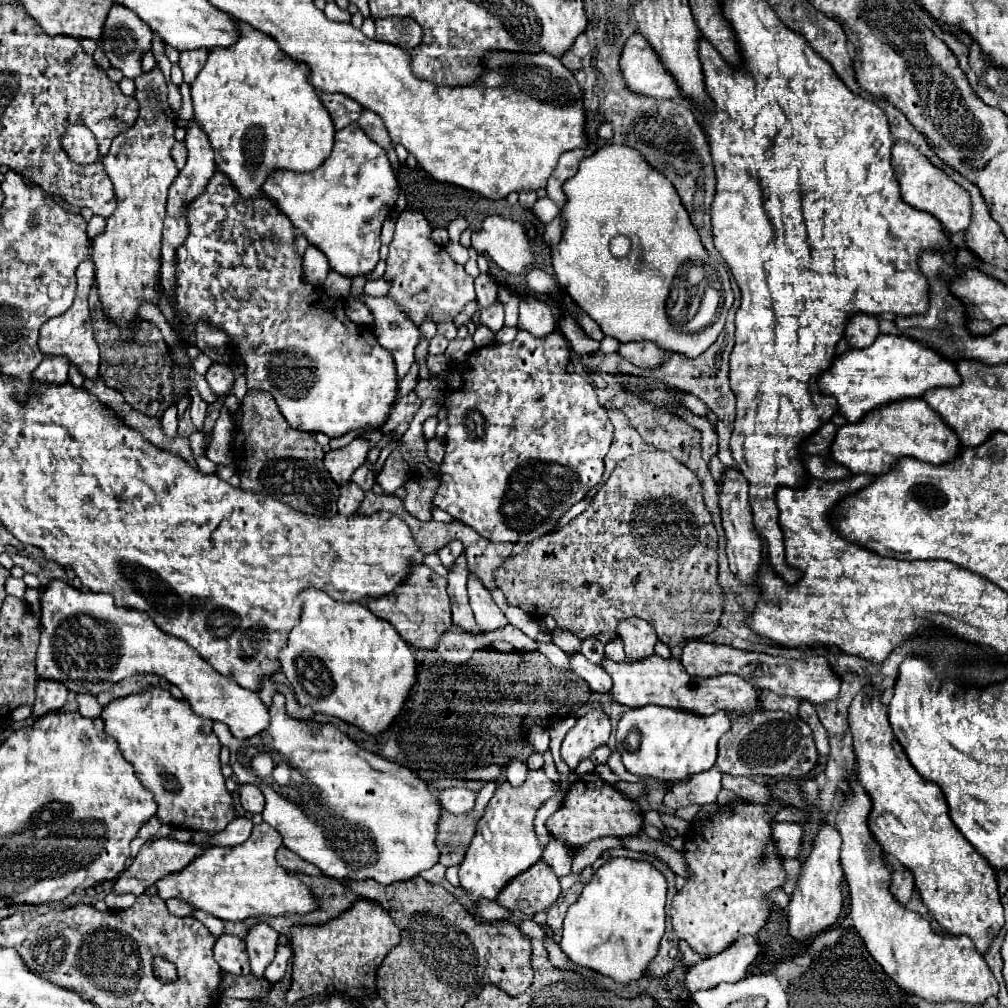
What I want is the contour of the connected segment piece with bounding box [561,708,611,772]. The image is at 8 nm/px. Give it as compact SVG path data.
M591 708L587 714L575 718L575 726L567 732L561 744L561 758L575 772L581 758L589 758L591 752L607 744L611 734L611 722L601 708Z

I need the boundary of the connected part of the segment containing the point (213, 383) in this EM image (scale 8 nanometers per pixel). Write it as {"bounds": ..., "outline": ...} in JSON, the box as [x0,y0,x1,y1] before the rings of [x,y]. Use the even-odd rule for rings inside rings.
{"bounds":[205,364,235,398],"outline":[[[213,364],[207,370],[205,378],[207,378],[209,388],[213,390],[213,394],[217,394],[219,398],[229,393],[235,380],[232,368],[223,364]]]}

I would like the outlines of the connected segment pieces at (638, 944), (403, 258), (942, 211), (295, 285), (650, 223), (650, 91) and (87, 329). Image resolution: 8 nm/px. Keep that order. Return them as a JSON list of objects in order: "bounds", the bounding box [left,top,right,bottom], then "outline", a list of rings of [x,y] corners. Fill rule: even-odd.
[{"bounds":[561,858,667,982],"outline":[[[613,858],[603,864],[593,878],[583,886],[575,904],[569,906],[563,920],[561,950],[579,966],[591,968],[615,982],[631,982],[645,974],[649,960],[657,954],[659,942],[665,932],[665,902],[667,902],[667,878],[645,860]]]},{"bounds":[383,210,475,324],"outline":[[[405,210],[397,218],[395,236],[389,244],[387,272],[383,278],[389,284],[387,296],[399,304],[405,316],[413,324],[421,324],[425,320],[433,320],[435,324],[453,322],[455,316],[475,300],[473,278],[465,272],[465,268],[449,258],[441,244],[431,238],[433,228],[425,220],[421,210]]]},{"bounds":[891,142,971,232],"outline":[[[895,142],[891,152],[891,164],[895,168],[899,186],[901,186],[901,198],[911,204],[913,208],[925,210],[933,214],[945,228],[945,232],[963,232],[971,224],[971,196],[965,188],[961,188],[957,182],[953,182],[941,168],[933,166],[927,156],[917,152],[913,144]]]},{"bounds":[175,170,397,438],"outline":[[[217,170],[213,174],[213,178],[209,180],[209,184],[205,186],[205,190],[187,204],[187,212],[185,212],[185,220],[189,224],[189,236],[185,238],[185,242],[177,248],[177,256],[175,256],[175,278],[177,278],[177,288],[175,288],[175,312],[177,316],[181,316],[181,320],[185,324],[197,324],[199,320],[205,320],[207,324],[221,328],[229,340],[231,352],[241,360],[241,364],[245,366],[245,378],[247,378],[247,390],[255,390],[255,392],[269,392],[283,418],[299,430],[305,432],[323,432],[329,438],[337,438],[343,436],[349,430],[357,430],[357,428],[365,428],[365,426],[381,426],[387,416],[389,416],[389,408],[395,400],[395,392],[397,392],[397,372],[395,372],[395,364],[393,364],[393,356],[389,356],[389,352],[385,348],[381,348],[381,344],[377,342],[377,338],[373,336],[371,328],[361,328],[359,324],[351,322],[345,314],[345,302],[343,300],[335,300],[331,302],[327,298],[327,294],[323,292],[323,288],[317,288],[313,284],[309,284],[303,278],[303,258],[297,252],[297,244],[295,244],[295,226],[291,224],[291,220],[277,210],[277,206],[265,198],[265,196],[257,196],[257,198],[243,198],[239,194],[239,190],[233,186],[233,182],[221,172]]]},{"bounds":[551,144,733,358],"outline":[[[605,144],[593,156],[581,160],[579,172],[563,184],[563,192],[567,198],[561,208],[563,238],[551,250],[553,270],[559,286],[577,302],[581,310],[585,310],[601,326],[605,336],[613,336],[619,342],[651,340],[661,350],[685,354],[689,358],[705,352],[717,340],[719,332],[725,326],[727,312],[733,306],[733,292],[725,266],[709,258],[673,184],[669,184],[669,180],[665,180],[659,170],[649,166],[639,150],[619,144]],[[619,234],[631,240],[631,252],[625,258],[613,258],[609,252],[609,240]],[[685,266],[701,266],[701,274],[705,274],[705,280],[713,280],[713,288],[719,292],[719,306],[713,324],[699,328],[693,324],[689,326],[691,318],[697,312],[695,304],[699,300],[699,292],[687,292],[687,298],[683,302],[679,300],[679,312],[673,310],[675,316],[671,316],[671,312],[667,310],[673,280],[677,272],[685,272]]]},{"bounds":[619,34,681,100],"outline":[[[633,34],[625,42],[619,68],[625,86],[635,94],[661,100],[681,96],[673,78],[665,72],[655,52],[649,48],[649,44],[645,44],[645,38],[641,38],[639,34]]]},{"bounds":[39,296,99,378],"outline":[[[87,296],[85,298],[75,298],[73,306],[67,312],[47,320],[41,326],[39,348],[41,348],[43,354],[67,356],[71,360],[71,364],[79,366],[81,374],[87,376],[87,378],[97,378],[99,376],[99,346],[97,346],[97,342],[93,338],[91,308],[89,308],[89,302],[87,302]]]}]

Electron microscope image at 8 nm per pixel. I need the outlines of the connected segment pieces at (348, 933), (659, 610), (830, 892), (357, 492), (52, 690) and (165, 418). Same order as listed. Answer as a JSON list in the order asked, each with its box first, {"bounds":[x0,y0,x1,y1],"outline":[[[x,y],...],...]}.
[{"bounds":[287,898,399,1004],"outline":[[[359,898],[341,916],[317,926],[293,926],[293,984],[287,992],[289,1004],[313,994],[347,994],[355,1000],[371,998],[375,992],[375,974],[391,948],[399,944],[399,928],[379,902]]]},{"bounds":[497,450,723,646],"outline":[[[655,450],[655,452],[639,452],[635,456],[629,456],[613,468],[611,476],[599,488],[599,492],[595,494],[595,498],[591,500],[591,504],[585,512],[581,512],[567,526],[555,530],[553,534],[545,534],[545,536],[529,542],[525,546],[525,552],[507,558],[505,564],[497,570],[497,586],[505,594],[509,604],[523,608],[535,620],[541,620],[547,614],[551,614],[559,628],[565,628],[579,638],[595,636],[601,642],[607,642],[617,634],[617,620],[631,618],[631,616],[647,620],[655,628],[659,640],[663,640],[667,646],[677,646],[681,642],[703,638],[709,632],[713,632],[713,628],[719,622],[719,616],[721,616],[721,610],[723,610],[723,606],[721,606],[723,594],[721,594],[721,588],[717,584],[717,532],[715,532],[711,516],[709,516],[709,512],[705,510],[705,504],[703,504],[701,484],[697,484],[697,478],[693,476],[693,472],[689,468],[685,468],[681,462],[677,462],[669,452]]]},{"bounds":[789,822,843,940],"outline":[[[823,822],[819,826],[819,832],[813,840],[811,852],[805,858],[805,862],[801,864],[801,874],[797,878],[795,890],[791,894],[789,900],[789,934],[797,940],[805,940],[809,936],[819,934],[821,930],[825,930],[827,926],[835,924],[839,914],[841,914],[841,906],[843,906],[843,894],[841,894],[841,880],[843,880],[843,872],[839,866],[839,848],[841,848],[841,836],[839,830],[833,824]]]},{"bounds":[337,482,363,516],"outline":[[[347,482],[341,486],[339,490],[339,500],[337,500],[337,508],[343,516],[351,516],[357,512],[359,504],[363,500],[363,490],[357,488],[357,484],[353,482]]]},{"bounds":[33,678,67,716],"outline":[[[39,678],[35,692],[37,692],[37,700],[33,704],[35,716],[45,716],[53,710],[59,710],[67,700],[67,688],[57,680]]]},{"bounds":[161,404,177,434],"outline":[[[175,404],[161,416],[161,422],[163,422],[163,428],[165,428],[169,434],[177,432],[177,406],[175,406]]]}]

